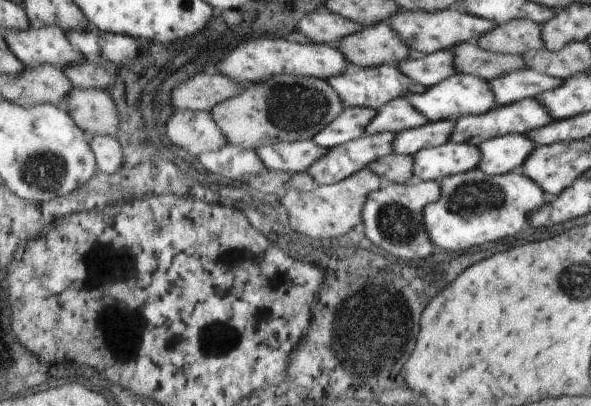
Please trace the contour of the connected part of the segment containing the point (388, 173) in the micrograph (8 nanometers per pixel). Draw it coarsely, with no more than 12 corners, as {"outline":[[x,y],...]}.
{"outline":[[391,155],[368,168],[384,182],[405,185],[416,180],[411,155]]}

